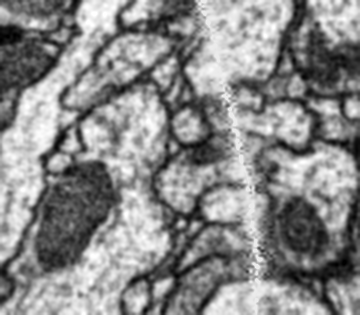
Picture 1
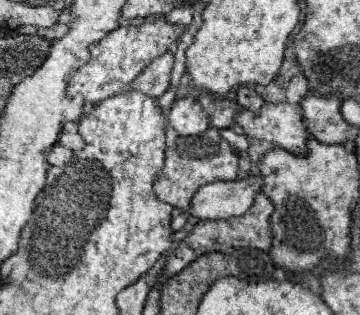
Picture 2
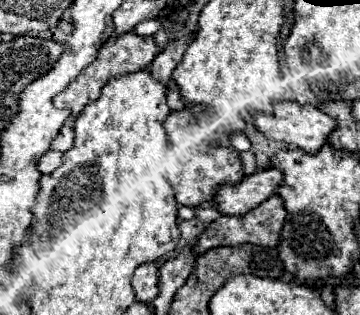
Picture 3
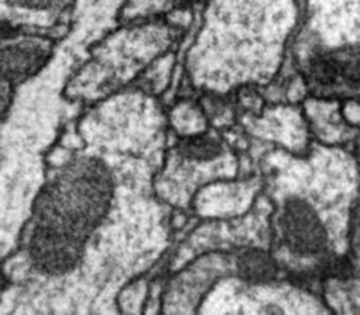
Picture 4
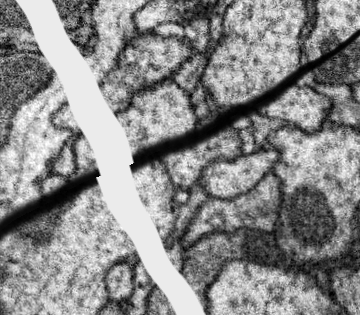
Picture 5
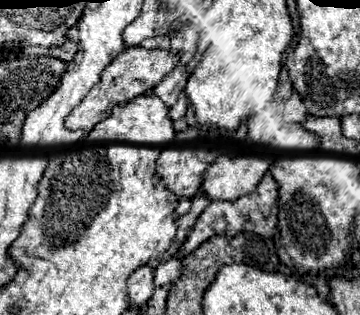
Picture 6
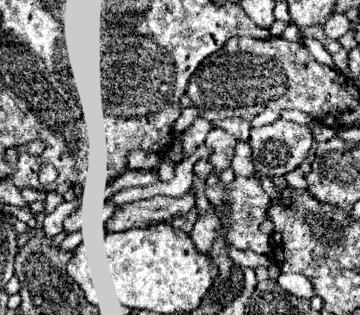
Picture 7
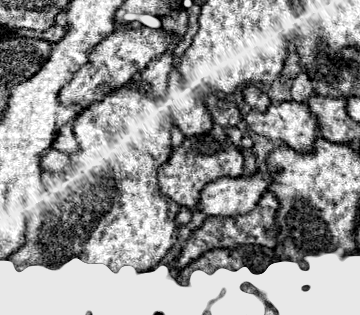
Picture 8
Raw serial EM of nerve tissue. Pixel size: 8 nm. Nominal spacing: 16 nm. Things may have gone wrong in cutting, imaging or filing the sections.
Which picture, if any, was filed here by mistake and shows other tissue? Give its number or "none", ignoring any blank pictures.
7

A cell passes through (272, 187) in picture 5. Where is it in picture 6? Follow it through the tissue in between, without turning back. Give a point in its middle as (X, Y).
(259, 214)

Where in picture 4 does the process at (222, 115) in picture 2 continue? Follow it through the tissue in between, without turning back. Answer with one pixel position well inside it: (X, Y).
(222, 117)

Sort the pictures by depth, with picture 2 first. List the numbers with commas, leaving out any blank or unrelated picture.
2, 4, 8, 1, 6, 5, 3

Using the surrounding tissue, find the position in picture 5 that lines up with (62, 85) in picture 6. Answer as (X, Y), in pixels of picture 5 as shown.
(50, 80)

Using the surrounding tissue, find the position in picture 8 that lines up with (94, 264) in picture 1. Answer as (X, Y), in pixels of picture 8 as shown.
(98, 256)

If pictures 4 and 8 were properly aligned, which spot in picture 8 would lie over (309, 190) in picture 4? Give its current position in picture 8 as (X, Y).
(314, 187)

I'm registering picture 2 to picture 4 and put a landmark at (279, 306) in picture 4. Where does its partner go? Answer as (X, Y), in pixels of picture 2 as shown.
(279, 306)

